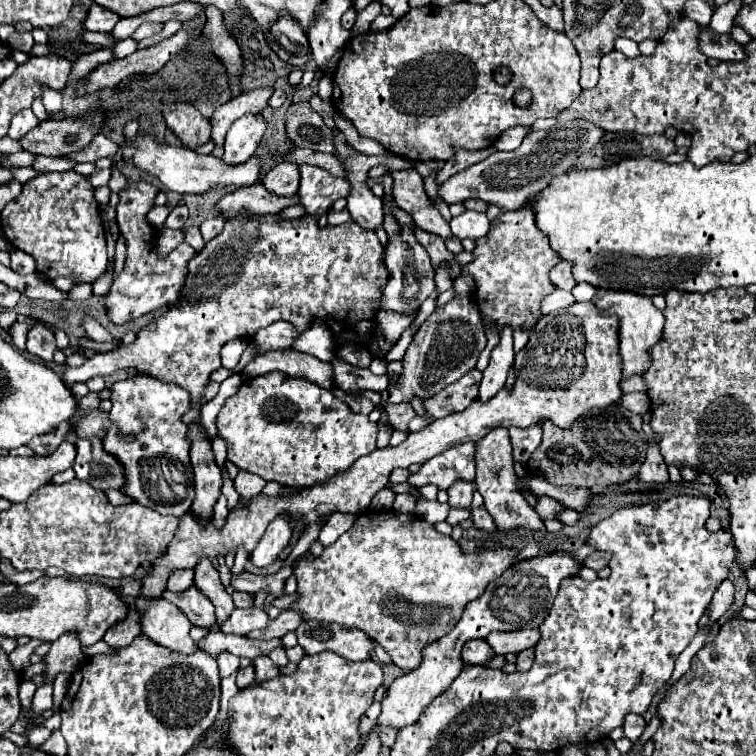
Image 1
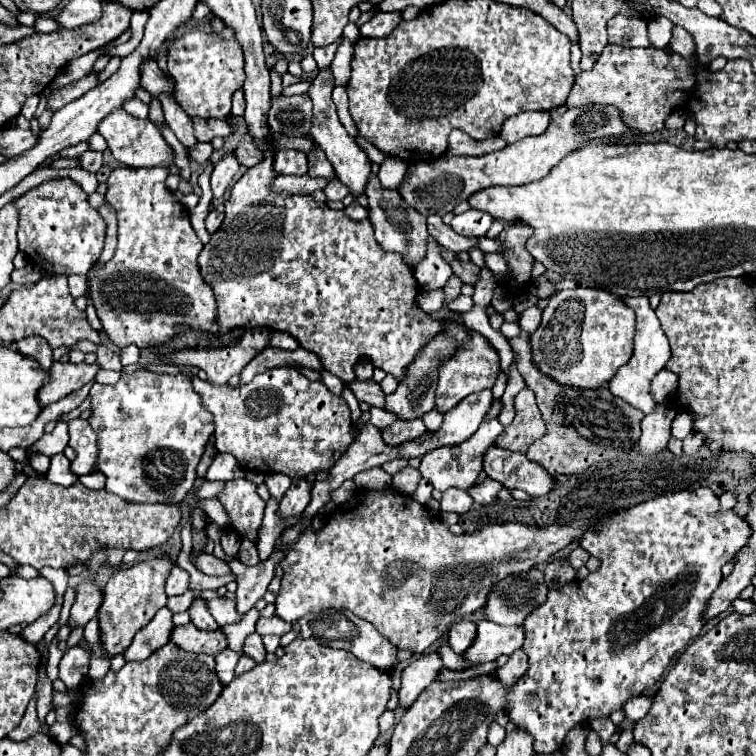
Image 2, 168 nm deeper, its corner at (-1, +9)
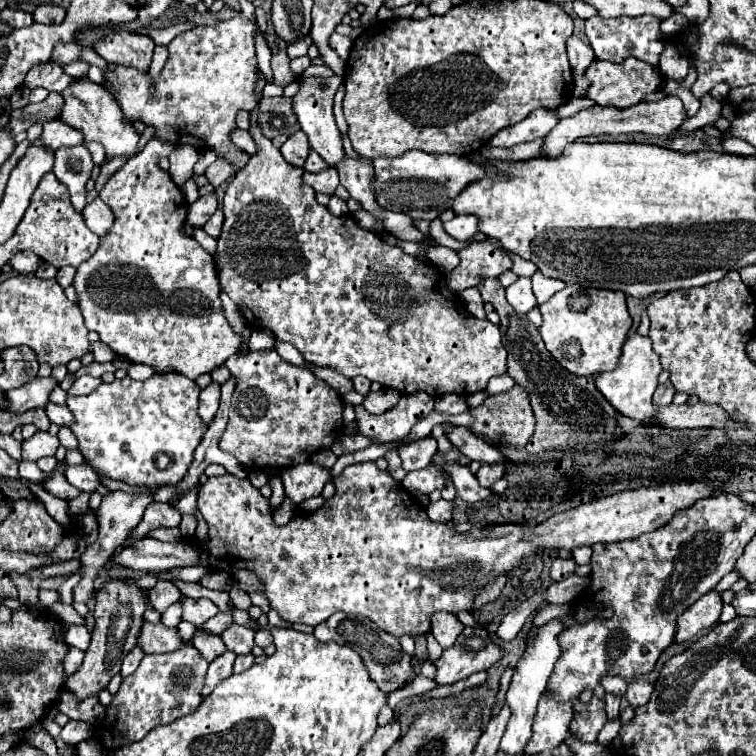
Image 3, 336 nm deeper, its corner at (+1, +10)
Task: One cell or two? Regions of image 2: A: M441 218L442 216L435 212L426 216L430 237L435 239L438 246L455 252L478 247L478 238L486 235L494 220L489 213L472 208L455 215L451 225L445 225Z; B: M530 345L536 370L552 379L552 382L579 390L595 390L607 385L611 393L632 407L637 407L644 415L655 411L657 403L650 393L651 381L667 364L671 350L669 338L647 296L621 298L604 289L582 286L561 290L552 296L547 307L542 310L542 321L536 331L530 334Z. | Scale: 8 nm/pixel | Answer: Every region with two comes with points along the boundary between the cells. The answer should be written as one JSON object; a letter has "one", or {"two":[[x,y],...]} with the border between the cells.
{"A":{"two":[[451,225],[459,234],[477,238]]},"B":{"two":[[622,298],[635,316],[633,348],[631,356],[614,373],[607,384]]}}

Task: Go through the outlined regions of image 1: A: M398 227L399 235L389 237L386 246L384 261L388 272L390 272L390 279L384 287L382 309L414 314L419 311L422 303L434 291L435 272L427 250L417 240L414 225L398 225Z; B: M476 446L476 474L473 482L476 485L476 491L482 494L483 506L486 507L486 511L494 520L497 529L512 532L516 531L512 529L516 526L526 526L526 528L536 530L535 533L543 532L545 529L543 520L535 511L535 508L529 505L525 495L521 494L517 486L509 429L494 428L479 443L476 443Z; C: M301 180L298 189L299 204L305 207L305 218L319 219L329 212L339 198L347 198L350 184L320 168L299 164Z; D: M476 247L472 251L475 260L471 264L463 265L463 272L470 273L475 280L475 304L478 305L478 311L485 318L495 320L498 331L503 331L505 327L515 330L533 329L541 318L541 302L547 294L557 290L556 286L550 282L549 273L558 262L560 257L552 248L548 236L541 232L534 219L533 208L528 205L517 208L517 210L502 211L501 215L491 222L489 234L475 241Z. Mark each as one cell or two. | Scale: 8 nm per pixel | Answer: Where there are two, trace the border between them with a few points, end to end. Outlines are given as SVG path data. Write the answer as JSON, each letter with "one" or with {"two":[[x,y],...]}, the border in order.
{"A":"one","B":"one","C":"one","D":"one"}

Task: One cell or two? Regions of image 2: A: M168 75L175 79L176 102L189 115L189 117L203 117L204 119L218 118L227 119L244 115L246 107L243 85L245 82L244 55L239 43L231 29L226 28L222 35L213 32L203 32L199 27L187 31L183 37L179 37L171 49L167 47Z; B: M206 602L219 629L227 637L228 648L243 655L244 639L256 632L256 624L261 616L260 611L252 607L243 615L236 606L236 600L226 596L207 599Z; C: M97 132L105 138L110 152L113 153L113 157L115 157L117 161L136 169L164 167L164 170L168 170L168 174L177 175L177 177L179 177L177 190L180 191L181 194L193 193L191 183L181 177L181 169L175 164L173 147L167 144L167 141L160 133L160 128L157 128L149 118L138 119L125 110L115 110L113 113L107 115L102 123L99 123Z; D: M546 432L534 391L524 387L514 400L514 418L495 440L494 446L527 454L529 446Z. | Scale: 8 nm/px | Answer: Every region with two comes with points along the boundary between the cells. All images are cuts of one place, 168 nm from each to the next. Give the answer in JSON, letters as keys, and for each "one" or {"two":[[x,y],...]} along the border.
{"A":{"two":[[241,87],[231,96],[231,116]]},"B":{"two":[[243,615],[236,622],[219,627]]},"C":"one","D":"one"}

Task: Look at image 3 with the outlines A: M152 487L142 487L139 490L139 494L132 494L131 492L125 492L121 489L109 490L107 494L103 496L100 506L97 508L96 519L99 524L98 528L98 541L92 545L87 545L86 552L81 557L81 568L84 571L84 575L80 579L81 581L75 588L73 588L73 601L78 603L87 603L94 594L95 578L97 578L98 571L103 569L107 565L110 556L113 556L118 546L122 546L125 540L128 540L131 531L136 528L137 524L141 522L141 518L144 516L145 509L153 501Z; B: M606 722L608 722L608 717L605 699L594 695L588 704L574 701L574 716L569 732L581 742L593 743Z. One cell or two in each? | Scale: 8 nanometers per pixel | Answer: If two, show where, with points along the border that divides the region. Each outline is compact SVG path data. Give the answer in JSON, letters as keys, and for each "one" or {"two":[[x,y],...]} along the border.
{"A":"one","B":"one"}

